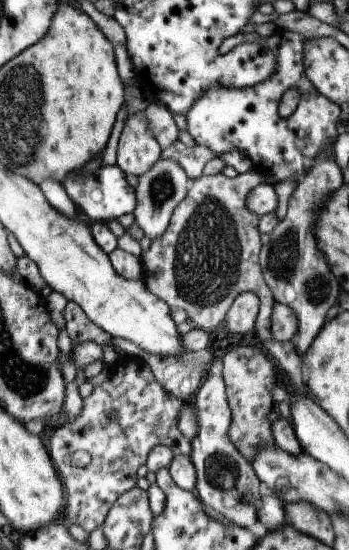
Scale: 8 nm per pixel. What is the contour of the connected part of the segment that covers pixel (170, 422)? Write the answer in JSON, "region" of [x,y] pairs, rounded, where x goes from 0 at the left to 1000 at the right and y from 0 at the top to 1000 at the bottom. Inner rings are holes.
{"region":[[[358,642],[335,644],[332,651],[338,653],[332,660],[321,665],[309,665],[307,673],[312,675],[309,685],[289,698],[264,702],[264,715],[249,722],[235,725],[235,744],[226,751],[226,756],[218,762],[209,762],[203,767],[183,769],[172,778],[160,778],[140,796],[140,820],[138,827],[146,835],[149,845],[155,847],[163,865],[172,869],[172,875],[181,880],[181,893],[186,902],[183,927],[178,931],[181,940],[178,947],[189,955],[221,953],[232,956],[246,967],[261,967],[266,962],[287,960],[289,951],[298,947],[301,936],[312,924],[321,922],[324,911],[361,891],[387,885],[390,875],[390,855],[404,845],[415,844],[421,824],[444,809],[479,809],[479,815],[490,816],[490,822],[501,827],[530,827],[533,831],[544,829],[547,822],[547,805],[521,793],[513,780],[504,776],[504,767],[510,762],[510,753],[516,742],[521,740],[521,729],[516,729],[504,720],[484,716],[447,691],[433,676],[433,671],[410,662],[404,655],[367,647]],[[318,749],[330,751],[330,765],[315,762]]]}

